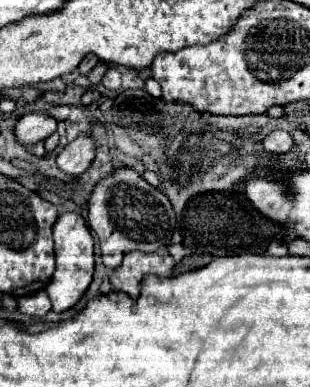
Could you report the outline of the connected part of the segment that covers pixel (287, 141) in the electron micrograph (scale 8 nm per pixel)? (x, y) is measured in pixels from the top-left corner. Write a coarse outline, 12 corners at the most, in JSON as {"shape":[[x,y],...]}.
{"shape":[[272,130],[262,140],[268,152],[288,152],[292,138],[284,130]]}

